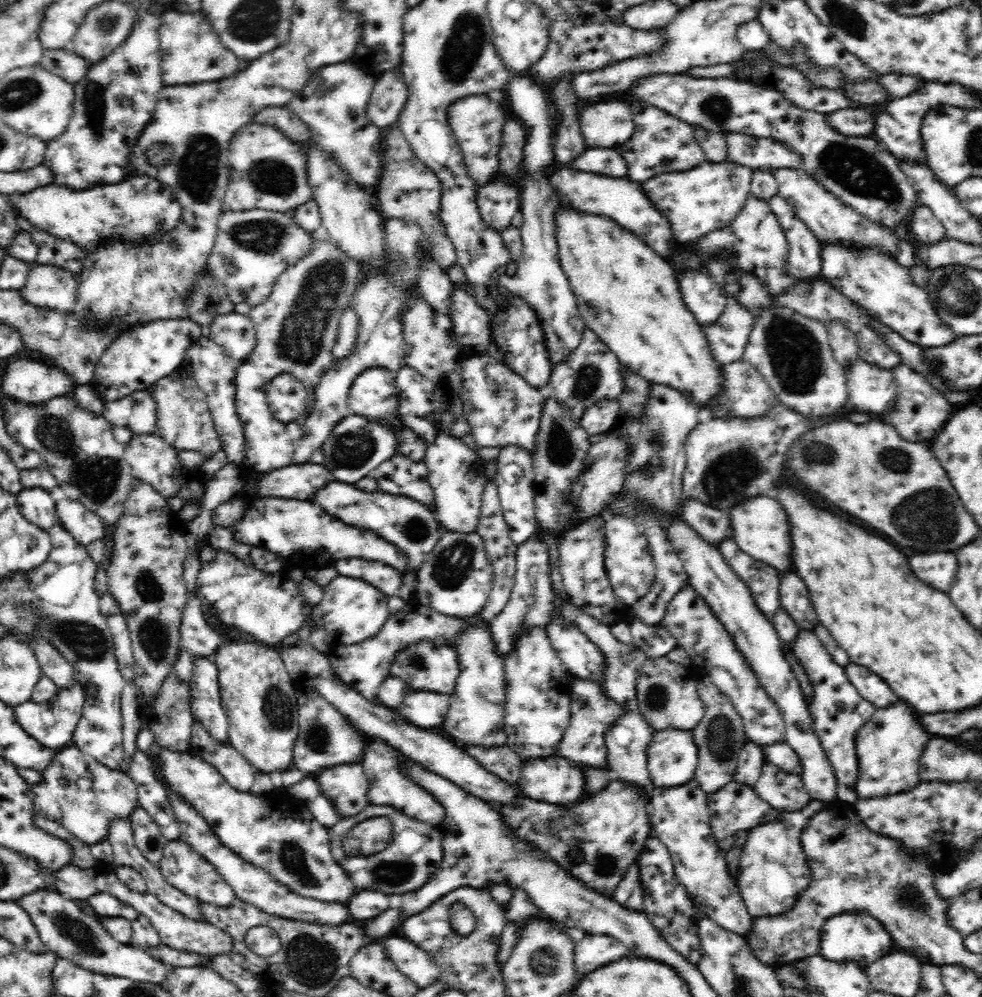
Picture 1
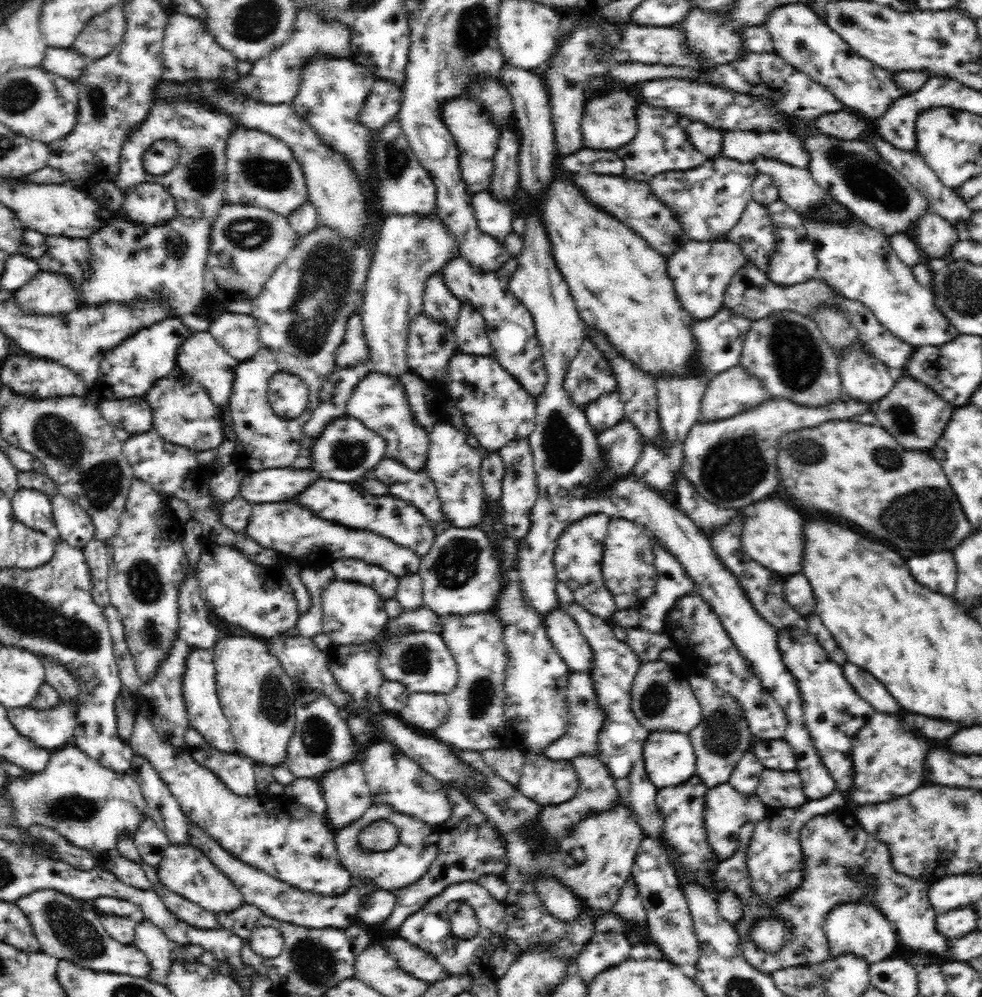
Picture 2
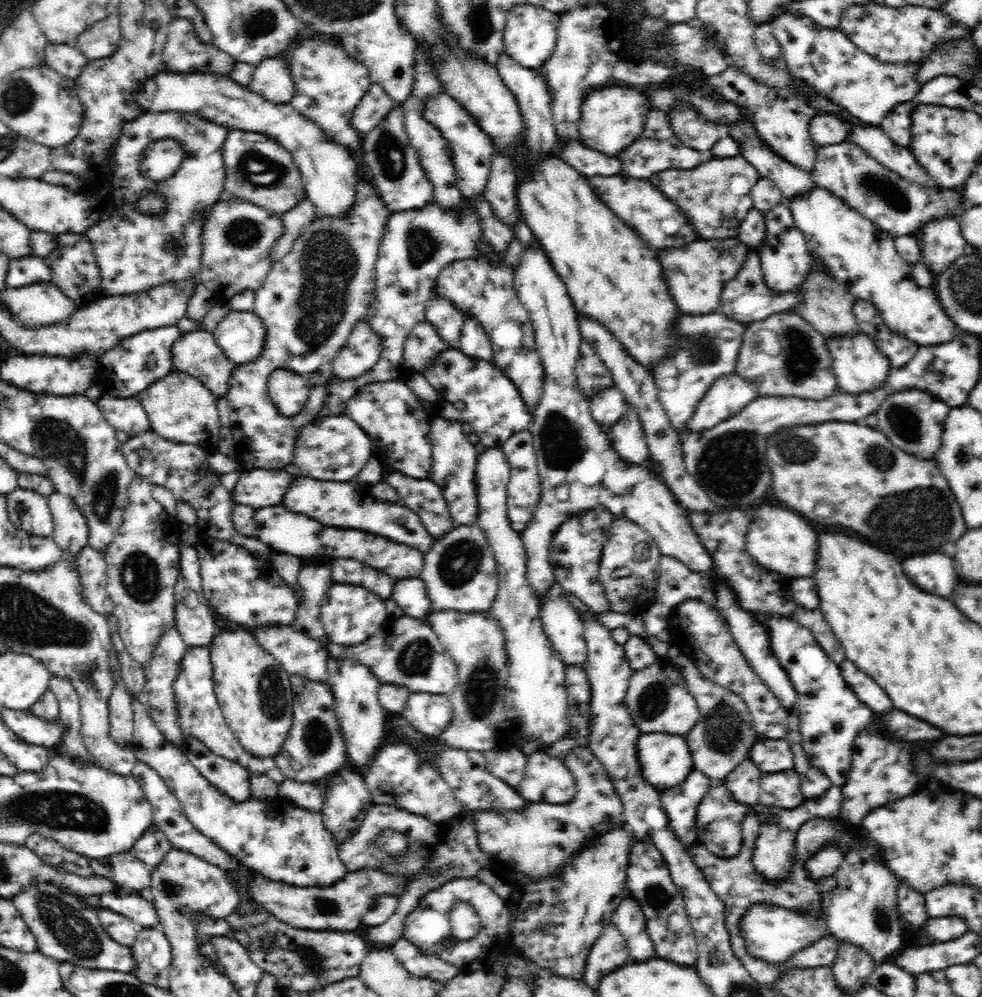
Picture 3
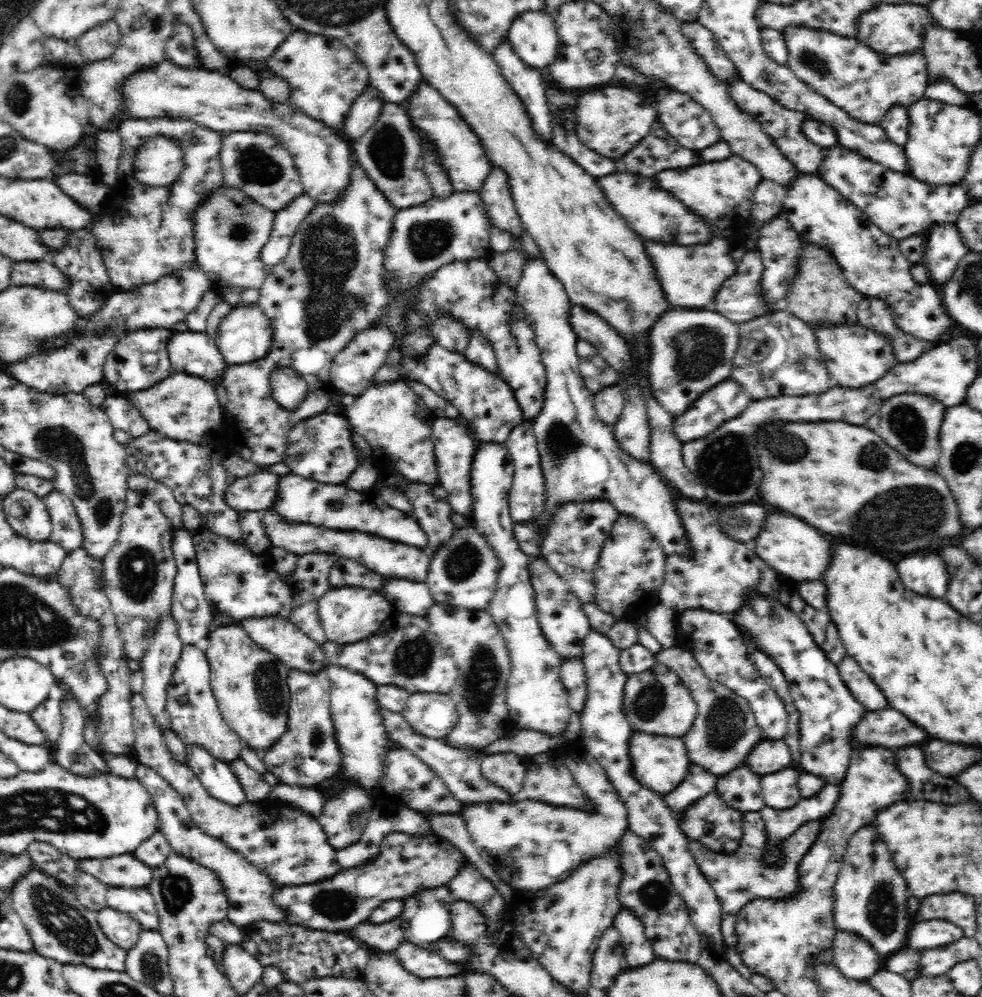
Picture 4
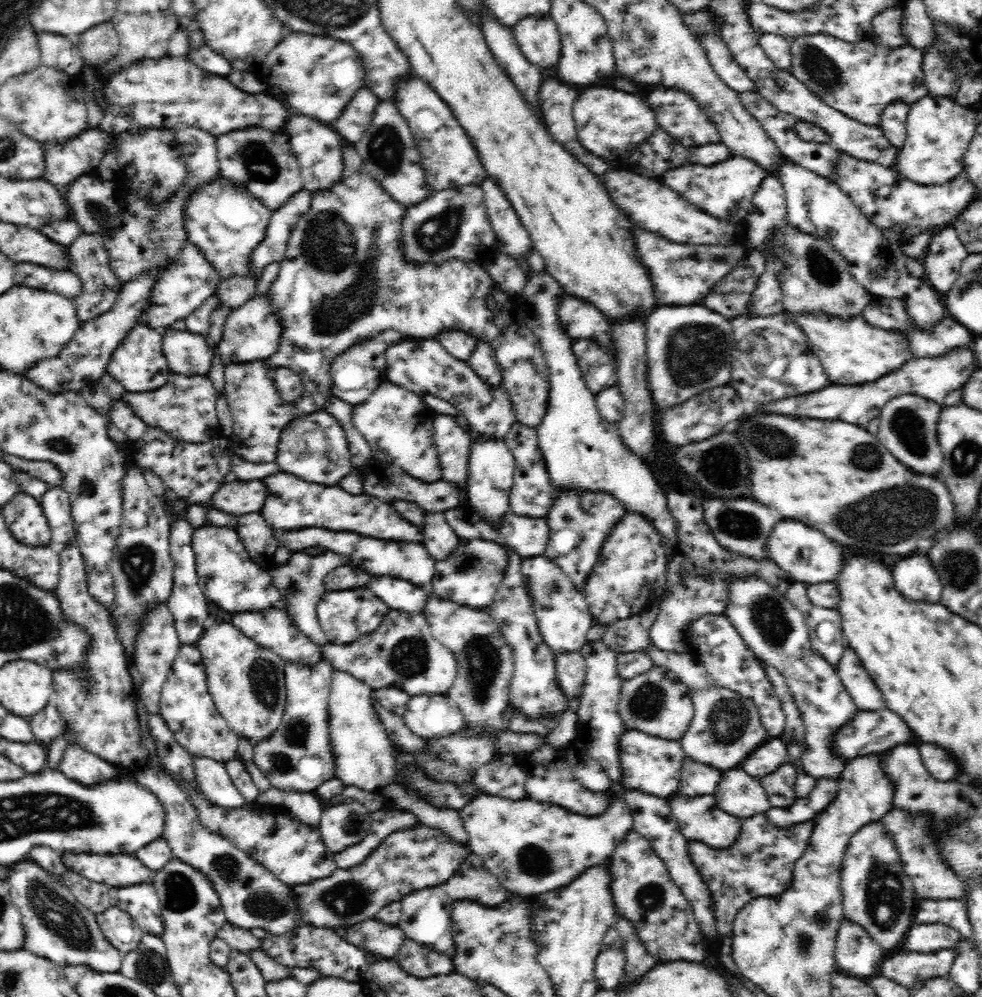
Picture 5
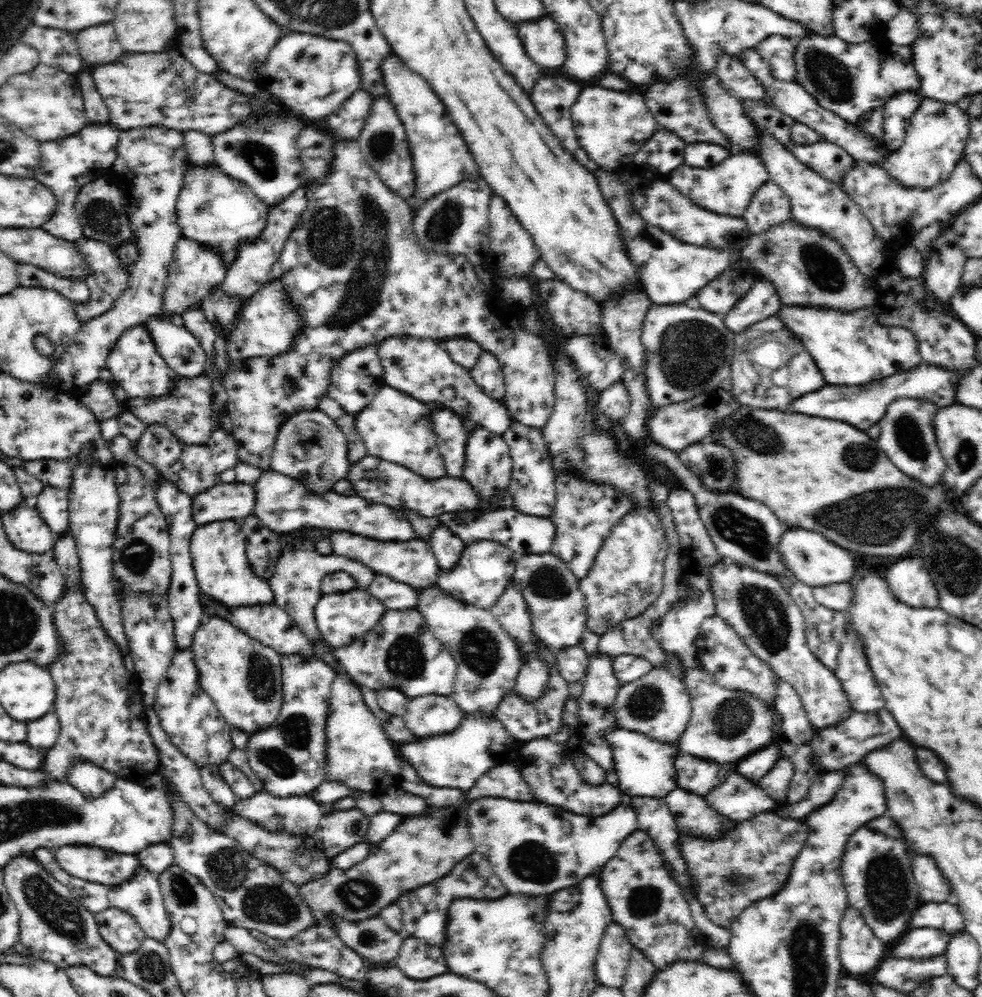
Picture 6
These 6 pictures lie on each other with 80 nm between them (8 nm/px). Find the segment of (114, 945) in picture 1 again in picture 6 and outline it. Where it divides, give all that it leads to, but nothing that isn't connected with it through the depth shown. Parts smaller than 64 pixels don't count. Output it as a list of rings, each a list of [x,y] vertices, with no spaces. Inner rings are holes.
[[[31,855],[10,858],[2,871],[5,887],[20,913],[20,934],[13,952],[41,958],[64,969],[85,966],[103,977],[114,975],[120,954],[102,939],[95,914],[84,908],[69,888],[52,877]]]

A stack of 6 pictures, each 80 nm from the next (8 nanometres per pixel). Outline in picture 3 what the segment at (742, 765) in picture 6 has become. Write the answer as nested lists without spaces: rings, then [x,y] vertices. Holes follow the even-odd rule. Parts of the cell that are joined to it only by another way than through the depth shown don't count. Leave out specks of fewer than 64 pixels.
[[[761,738],[750,749],[749,759],[763,773],[782,772],[794,768],[794,755],[790,743],[785,738]]]

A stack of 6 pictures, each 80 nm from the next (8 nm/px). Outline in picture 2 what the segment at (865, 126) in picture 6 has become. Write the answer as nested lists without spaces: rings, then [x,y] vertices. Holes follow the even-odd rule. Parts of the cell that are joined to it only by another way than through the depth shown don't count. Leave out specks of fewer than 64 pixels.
[[[794,3],[774,9],[764,25],[772,37],[777,55],[812,81],[830,90],[846,110],[862,115],[869,122],[876,122],[894,102],[910,94],[894,80],[898,72],[876,66],[867,58],[856,54],[824,19],[812,13],[806,3]]]

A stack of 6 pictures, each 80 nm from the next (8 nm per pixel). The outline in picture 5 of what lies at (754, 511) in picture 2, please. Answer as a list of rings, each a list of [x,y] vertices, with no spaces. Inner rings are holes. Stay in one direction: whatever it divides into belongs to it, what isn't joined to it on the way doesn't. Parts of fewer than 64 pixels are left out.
[[[781,520],[769,534],[767,542],[769,558],[796,582],[815,585],[836,582],[844,566],[847,550],[836,546],[822,532],[794,520]],[[844,552],[844,554],[842,554]]]

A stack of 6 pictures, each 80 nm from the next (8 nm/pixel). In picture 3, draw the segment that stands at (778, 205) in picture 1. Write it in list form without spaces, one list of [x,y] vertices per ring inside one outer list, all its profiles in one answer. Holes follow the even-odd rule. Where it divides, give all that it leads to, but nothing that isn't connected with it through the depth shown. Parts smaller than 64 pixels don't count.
[[[783,204],[768,211],[764,216],[764,221],[766,222],[766,237],[758,253],[766,287],[775,294],[794,293],[814,264],[808,242],[804,234],[795,226],[792,211]]]

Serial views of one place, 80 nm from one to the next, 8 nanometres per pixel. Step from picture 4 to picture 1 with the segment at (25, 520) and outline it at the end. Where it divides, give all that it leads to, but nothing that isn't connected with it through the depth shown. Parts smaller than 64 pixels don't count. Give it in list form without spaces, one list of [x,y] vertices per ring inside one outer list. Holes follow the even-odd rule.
[[[41,488],[22,489],[16,494],[18,511],[26,521],[46,532],[57,523],[56,503],[50,492]]]

